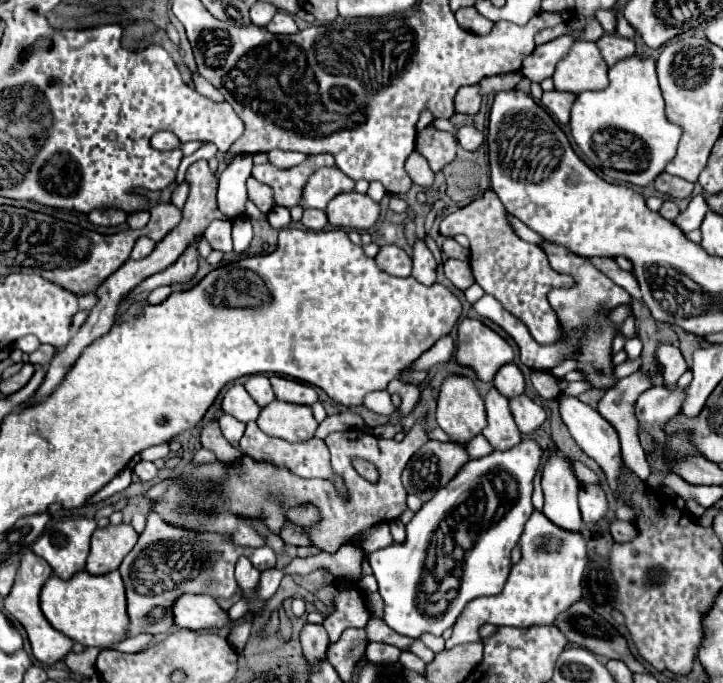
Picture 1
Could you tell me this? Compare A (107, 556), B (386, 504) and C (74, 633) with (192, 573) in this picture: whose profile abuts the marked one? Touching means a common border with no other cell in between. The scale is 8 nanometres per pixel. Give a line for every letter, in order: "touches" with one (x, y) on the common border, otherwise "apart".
A: touches (128, 552)
B: touches (204, 531)
C: touches (125, 601)

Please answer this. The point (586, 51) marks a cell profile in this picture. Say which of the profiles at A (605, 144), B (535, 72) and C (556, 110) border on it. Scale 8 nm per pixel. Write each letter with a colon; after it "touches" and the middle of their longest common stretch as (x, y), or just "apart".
A: touches (599, 89)
B: touches (560, 59)
C: touches (565, 91)

